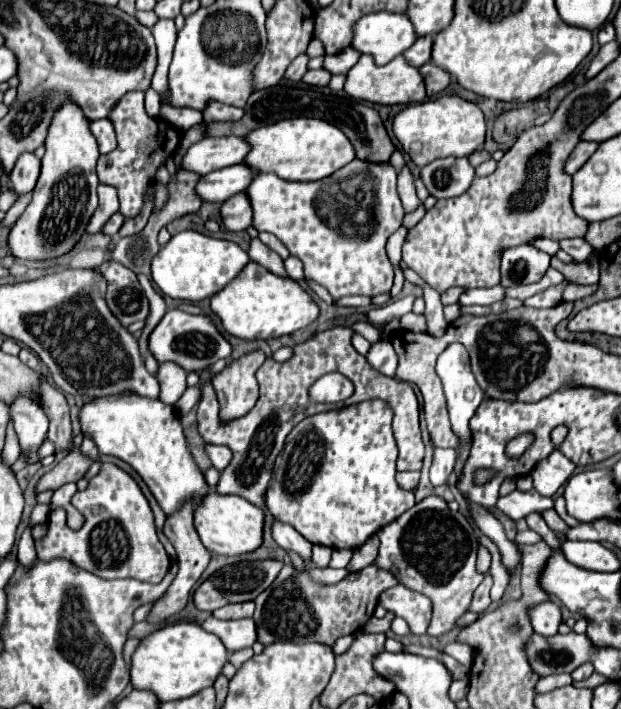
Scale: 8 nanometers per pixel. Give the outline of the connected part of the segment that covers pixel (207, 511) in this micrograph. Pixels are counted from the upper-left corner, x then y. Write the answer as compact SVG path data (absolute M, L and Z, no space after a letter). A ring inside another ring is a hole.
M210 492L194 510L194 526L208 552L220 556L242 556L262 546L264 510L240 496L220 496L216 492Z

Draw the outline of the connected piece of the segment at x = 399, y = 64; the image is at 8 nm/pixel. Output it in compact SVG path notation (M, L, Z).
M360 56L360 60L354 64L354 68L346 76L344 90L358 100L368 100L374 104L412 104L422 102L426 98L424 78L420 76L420 70L406 64L404 56L396 56L392 62L378 66L372 56Z

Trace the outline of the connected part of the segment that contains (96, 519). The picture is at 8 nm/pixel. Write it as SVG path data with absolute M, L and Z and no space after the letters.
M104 462L100 472L90 478L88 488L74 494L72 504L84 516L82 528L72 530L66 524L66 512L62 508L50 512L48 534L36 542L36 554L40 560L62 556L104 580L136 578L158 584L164 578L170 566L170 556L158 540L148 500L132 476L118 466Z

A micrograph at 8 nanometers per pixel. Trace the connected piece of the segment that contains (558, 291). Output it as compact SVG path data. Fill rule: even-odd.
M562 280L560 284L550 286L548 290L544 290L544 292L540 292L540 294L528 298L524 304L526 304L526 306L534 306L534 308L552 308L552 306L556 306L558 302L562 302L562 292L566 290L568 284L570 284L568 280Z

